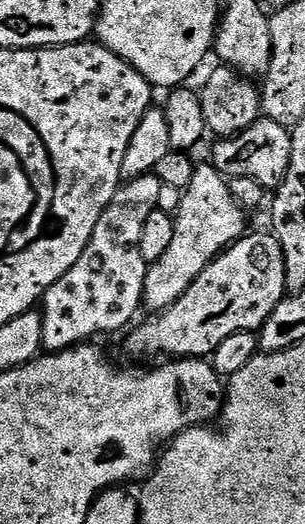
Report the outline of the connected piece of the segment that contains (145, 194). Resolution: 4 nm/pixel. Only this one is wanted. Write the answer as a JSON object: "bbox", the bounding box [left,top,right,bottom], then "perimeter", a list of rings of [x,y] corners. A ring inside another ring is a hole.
{"bbox":[43,175,160,354],"perimeter":[[[154,175],[139,177],[121,184],[120,190],[114,195],[112,204],[106,207],[102,219],[98,219],[98,227],[94,227],[94,235],[90,239],[86,251],[82,251],[82,259],[78,259],[78,263],[74,263],[74,267],[70,267],[70,271],[74,271],[74,279],[120,281],[118,317],[116,317],[116,289],[114,289],[114,295],[110,297],[110,301],[114,299],[114,309],[110,309],[110,317],[106,317],[98,323],[94,319],[84,321],[80,327],[82,331],[78,331],[78,333],[68,331],[70,335],[60,335],[60,333],[54,335],[56,331],[44,329],[43,348],[49,354],[61,353],[64,349],[91,342],[96,339],[92,337],[100,337],[103,333],[116,333],[119,329],[124,328],[127,330],[137,320],[137,318],[135,319],[136,312],[144,305],[144,284],[148,278],[149,267],[149,262],[145,261],[142,255],[142,229],[146,227],[146,221],[150,219],[150,215],[157,212],[160,187],[160,180]],[[112,311],[114,311],[114,319],[112,319]]]}

